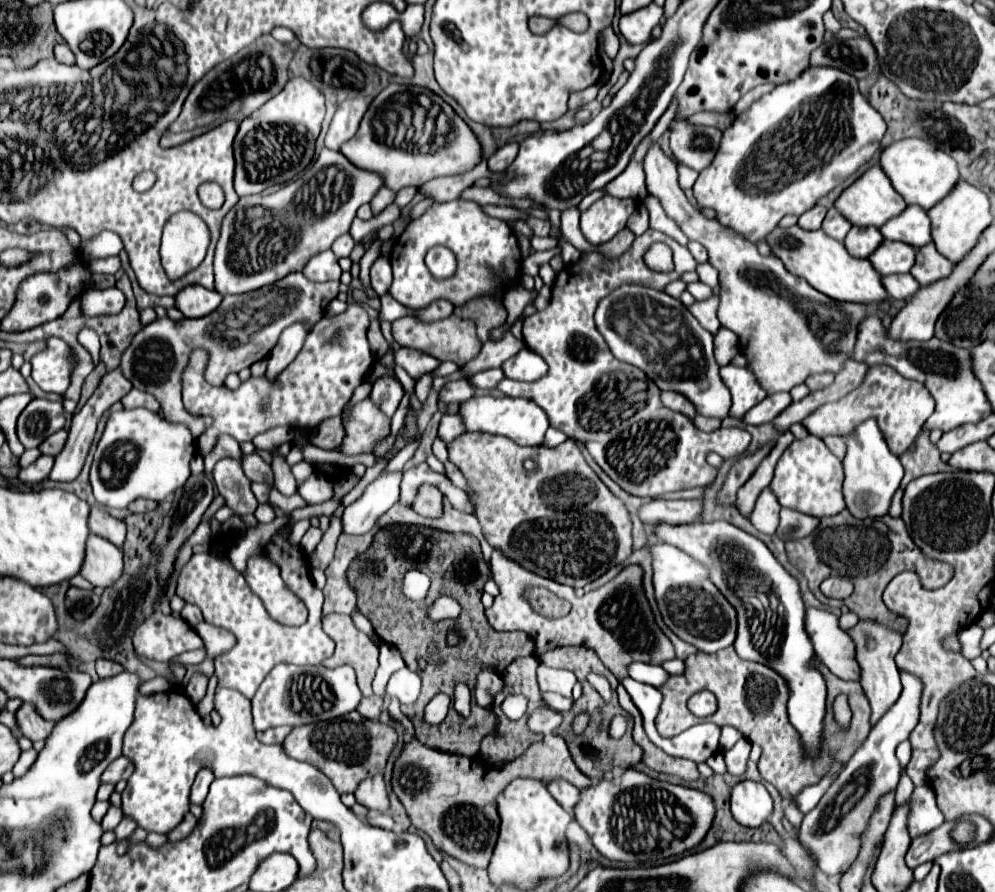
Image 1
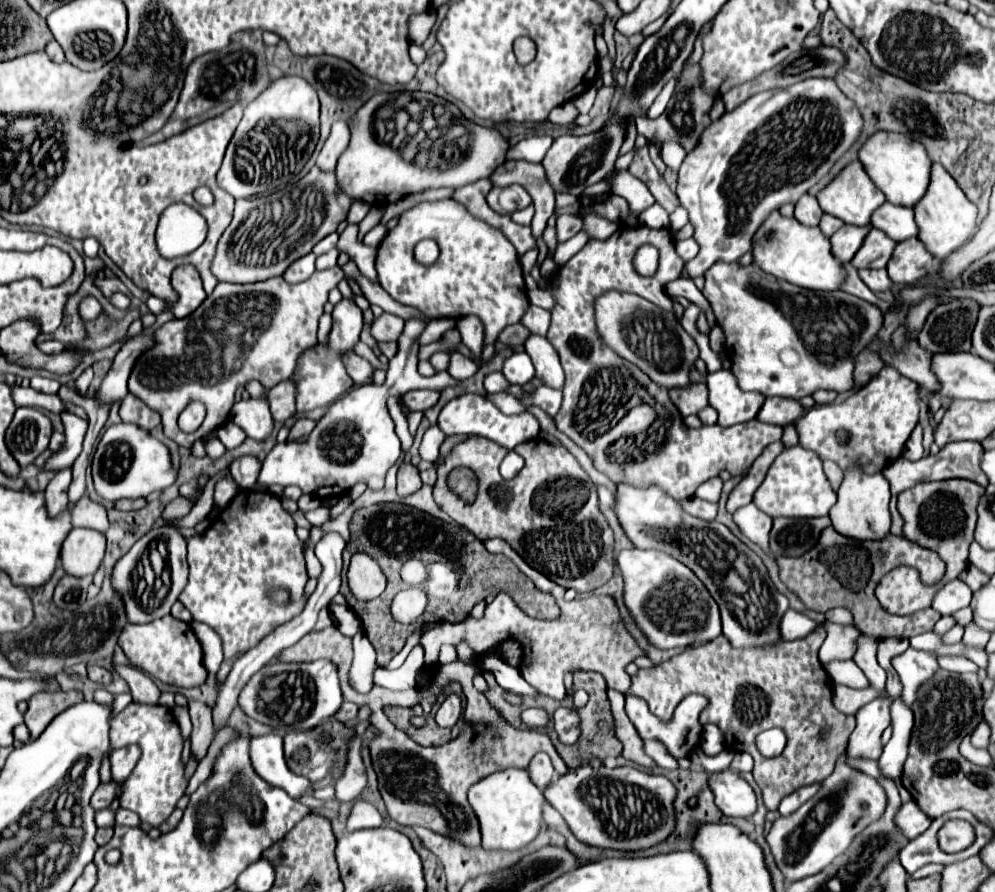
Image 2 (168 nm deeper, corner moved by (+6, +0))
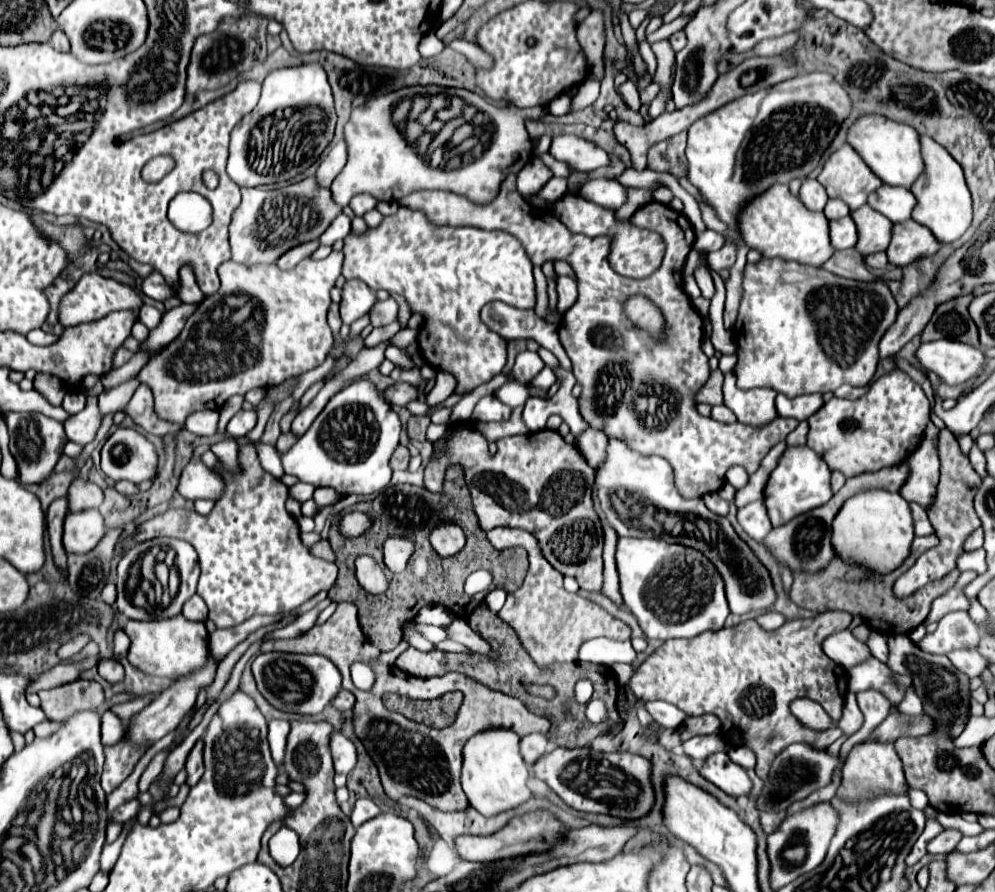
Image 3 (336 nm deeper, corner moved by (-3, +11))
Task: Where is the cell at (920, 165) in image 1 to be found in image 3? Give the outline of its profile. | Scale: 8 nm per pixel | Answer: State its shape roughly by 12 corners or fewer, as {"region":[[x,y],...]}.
{"region":[[865,115],[847,141],[887,185],[923,173],[919,133]]}

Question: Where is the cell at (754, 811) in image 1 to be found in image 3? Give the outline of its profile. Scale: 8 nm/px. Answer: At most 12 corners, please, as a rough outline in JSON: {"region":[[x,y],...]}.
{"region":[[727,753],[711,755],[699,771],[735,799],[753,789],[747,771]]}

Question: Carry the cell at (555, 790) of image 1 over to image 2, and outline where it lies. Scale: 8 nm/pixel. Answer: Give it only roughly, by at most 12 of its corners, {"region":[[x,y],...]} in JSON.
{"region":[[538,752],[530,764],[530,780],[542,790],[556,772],[550,758]]}

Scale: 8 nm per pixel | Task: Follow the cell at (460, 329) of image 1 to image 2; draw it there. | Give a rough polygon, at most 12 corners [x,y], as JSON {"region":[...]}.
{"region":[[384,312],[372,322],[378,342],[396,342],[404,320]]}

